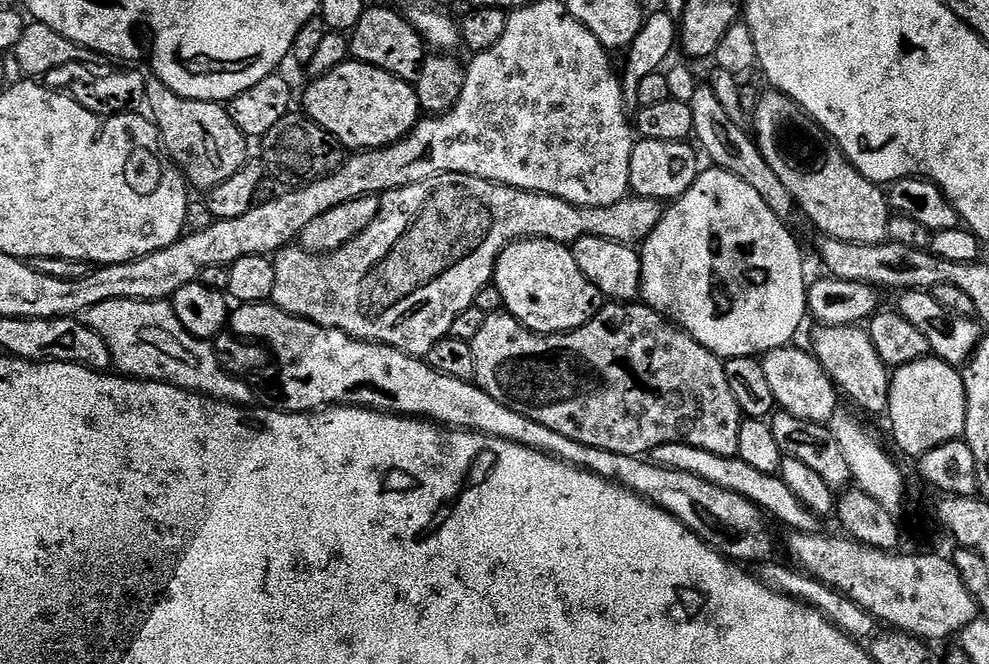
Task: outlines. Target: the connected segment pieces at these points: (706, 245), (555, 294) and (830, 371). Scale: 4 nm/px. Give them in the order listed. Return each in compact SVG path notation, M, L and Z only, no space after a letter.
M665 211L656 221L656 229L642 241L638 252L643 303L725 361L743 356L760 358L775 348L789 347L809 315L806 280L784 280L786 263L772 268L772 255L756 256L756 264L750 266L744 276L744 272L732 268L736 260L732 260L728 252L732 252L728 236L724 236L724 244L712 244L704 232L700 232L700 236L696 236L696 232L680 232L680 216Z
M517 240L510 251L496 260L494 287L504 299L503 307L519 324L525 324L537 334L572 334L583 324L589 324L606 303L606 297L597 285L582 274L571 247L559 240Z
M821 324L814 328L810 352L824 368L825 374L835 387L843 395L845 392L853 400L851 403L857 409L865 408L868 412L887 413L890 372L885 367L882 358L879 357L874 342L871 341L867 331L863 327L860 329L860 326L853 325Z

